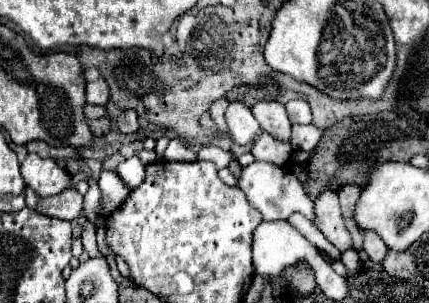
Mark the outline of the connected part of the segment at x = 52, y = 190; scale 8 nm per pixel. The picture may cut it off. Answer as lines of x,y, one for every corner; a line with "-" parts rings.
28,154
26,160
20,164
20,170
22,170
22,178
26,180
26,184
40,198
54,196
54,194
60,194
66,188
70,188
72,176
50,158
40,158
36,154

